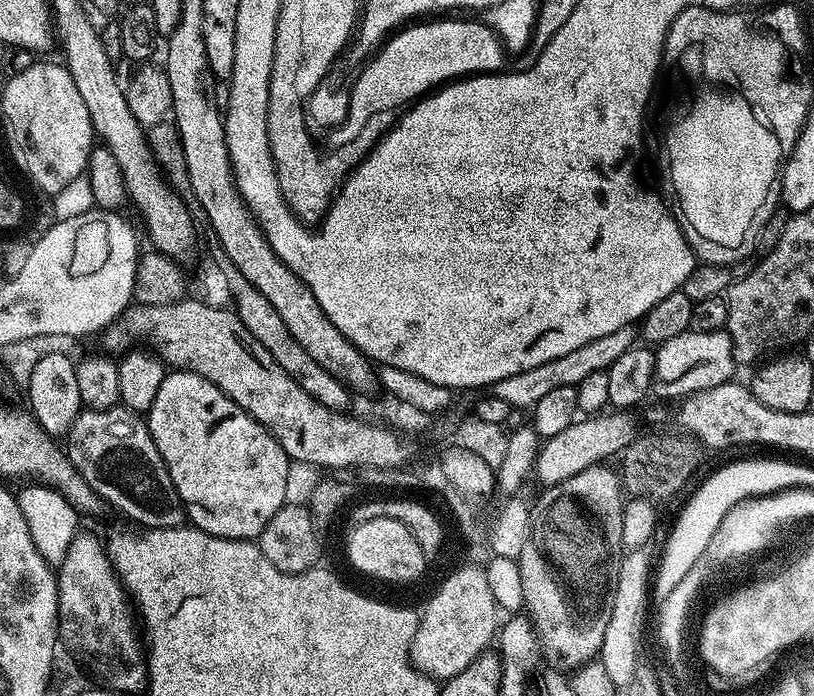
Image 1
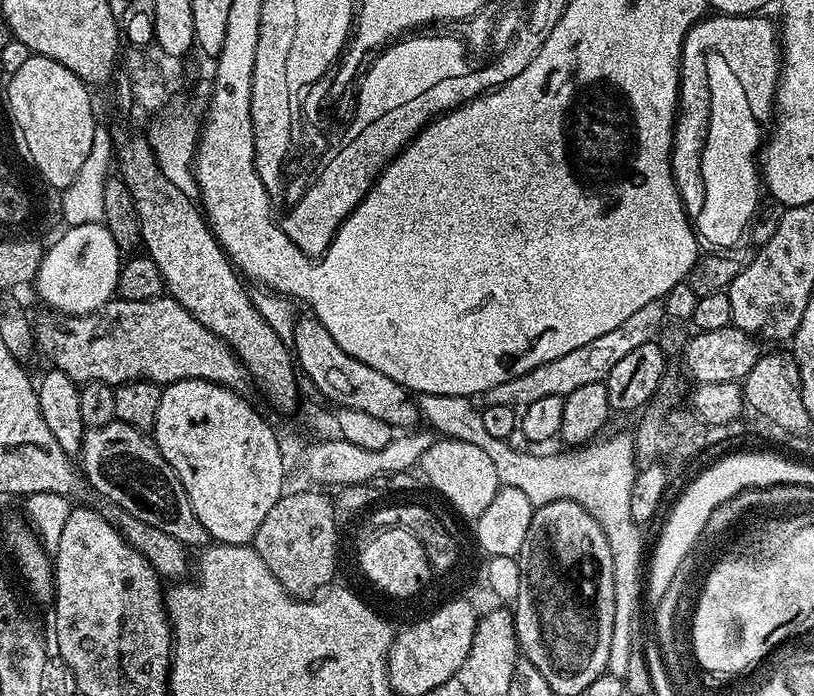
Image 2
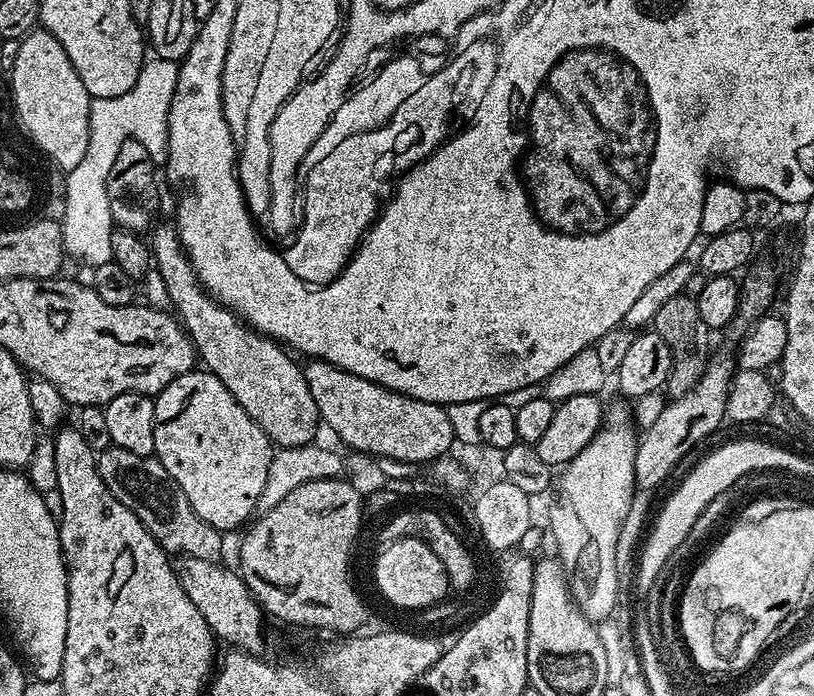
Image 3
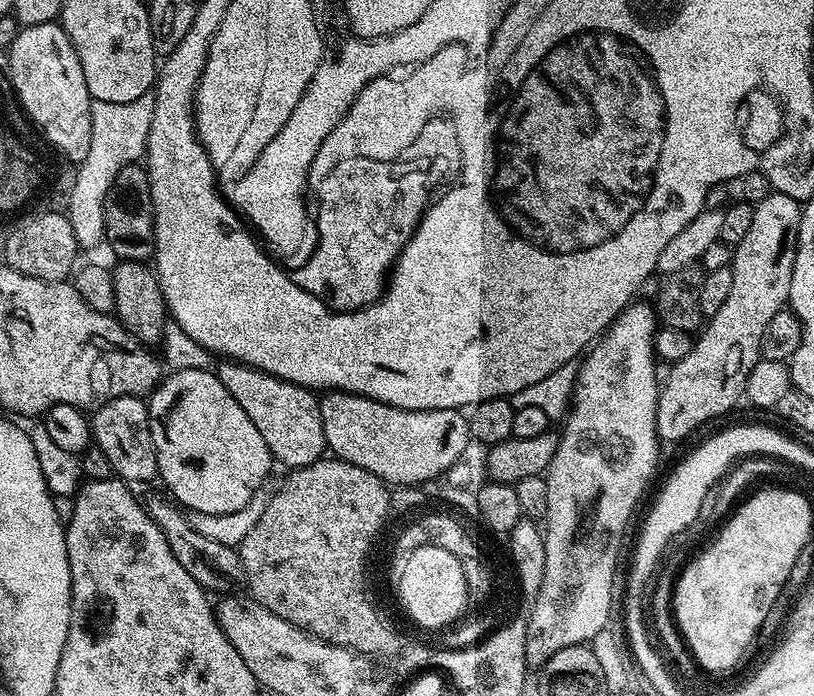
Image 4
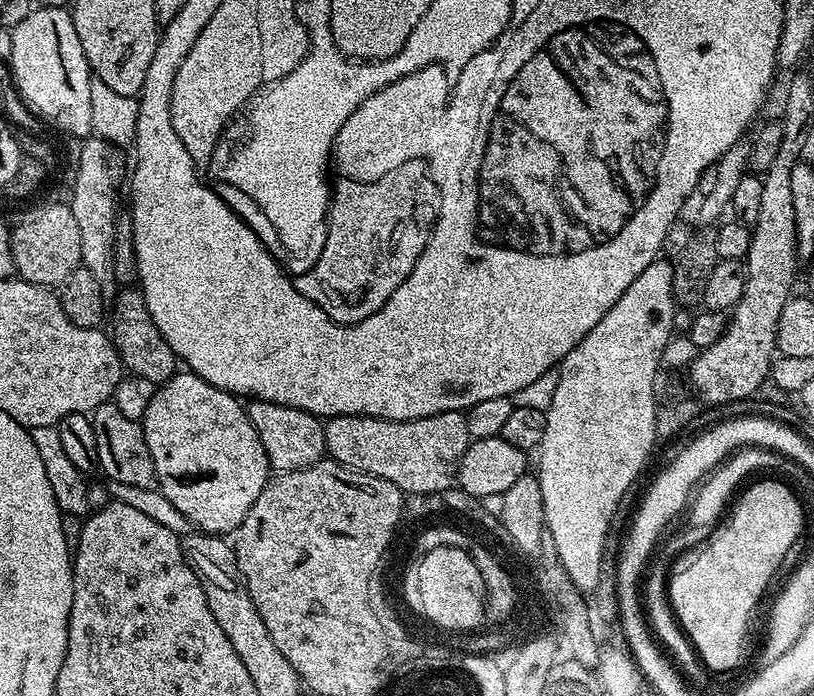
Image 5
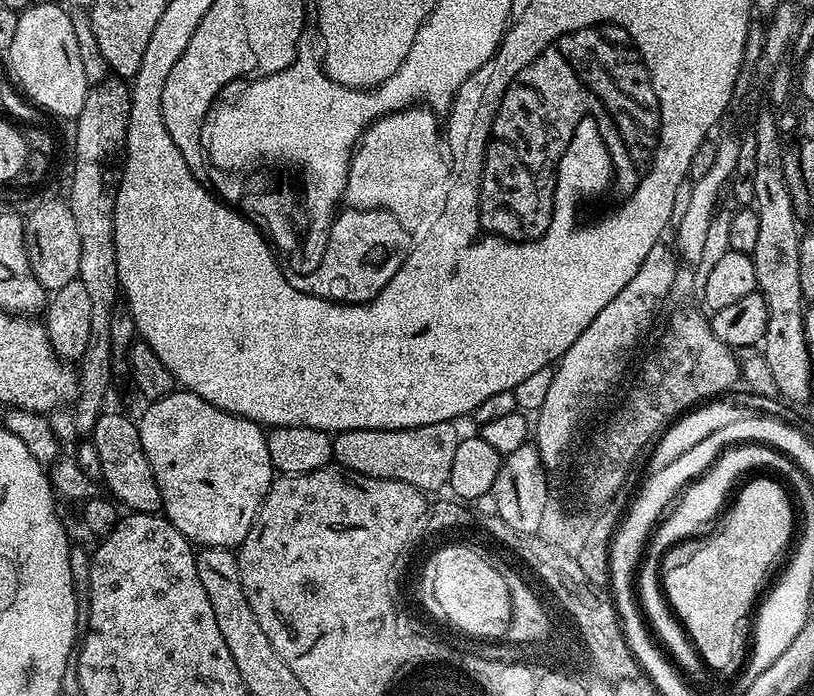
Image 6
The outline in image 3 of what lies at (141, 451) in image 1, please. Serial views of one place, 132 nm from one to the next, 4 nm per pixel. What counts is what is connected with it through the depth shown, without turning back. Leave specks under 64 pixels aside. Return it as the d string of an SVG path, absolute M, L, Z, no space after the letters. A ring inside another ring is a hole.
M113 446L97 455L96 465L102 482L106 482L106 490L110 490L118 502L134 510L142 526L146 526L148 533L164 547L165 552L214 561L221 559L220 551L224 548L221 529L210 526L194 514L190 498L182 494L182 486L170 478L170 470L166 470L155 455L130 454Z

